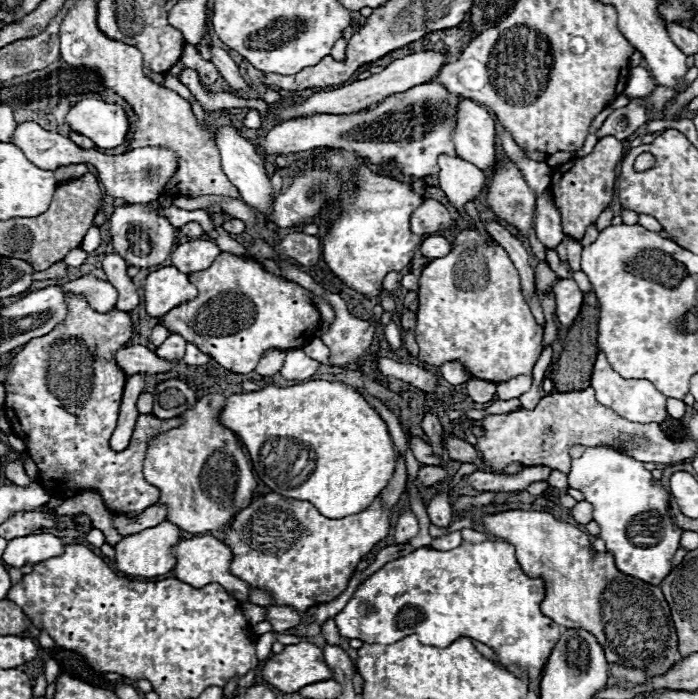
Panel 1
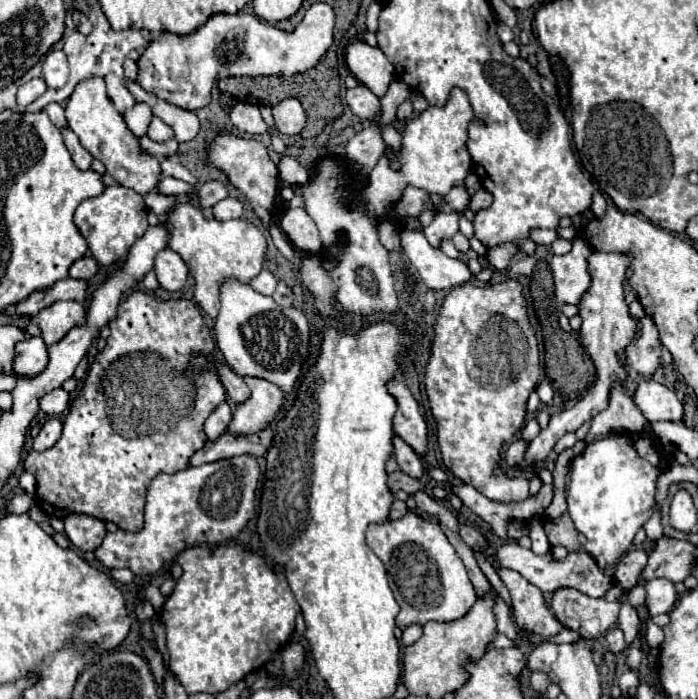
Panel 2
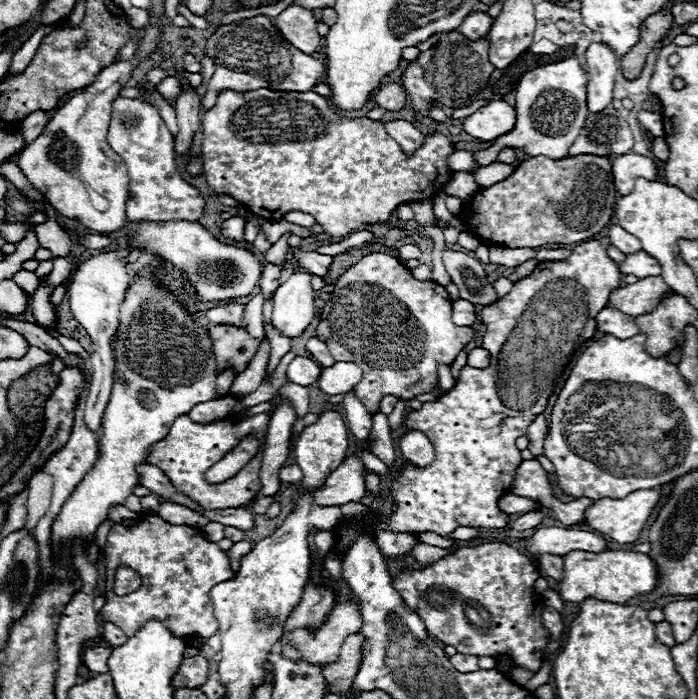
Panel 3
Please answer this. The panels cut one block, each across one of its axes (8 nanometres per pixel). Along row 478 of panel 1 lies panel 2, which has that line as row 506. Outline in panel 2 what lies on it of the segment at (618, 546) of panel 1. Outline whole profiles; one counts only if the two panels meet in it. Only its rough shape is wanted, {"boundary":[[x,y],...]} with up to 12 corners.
{"boundary":[[614,432],[574,456],[568,512],[602,568],[652,516],[662,454]]}

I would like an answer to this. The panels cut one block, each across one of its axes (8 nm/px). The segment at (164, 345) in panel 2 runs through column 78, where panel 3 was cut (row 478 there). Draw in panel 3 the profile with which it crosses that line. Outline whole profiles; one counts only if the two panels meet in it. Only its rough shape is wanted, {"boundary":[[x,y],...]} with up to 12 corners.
{"boundary":[[606,244],[482,308],[490,366],[412,410],[432,442],[390,514],[332,530],[504,528],[524,436],[620,288]]}

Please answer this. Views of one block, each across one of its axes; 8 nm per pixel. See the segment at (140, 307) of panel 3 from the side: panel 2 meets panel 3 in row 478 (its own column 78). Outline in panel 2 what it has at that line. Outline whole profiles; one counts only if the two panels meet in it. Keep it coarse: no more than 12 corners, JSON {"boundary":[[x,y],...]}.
{"boundary":[[82,80],[66,106],[80,144],[106,172],[142,196],[156,190],[160,162],[106,94]]}

